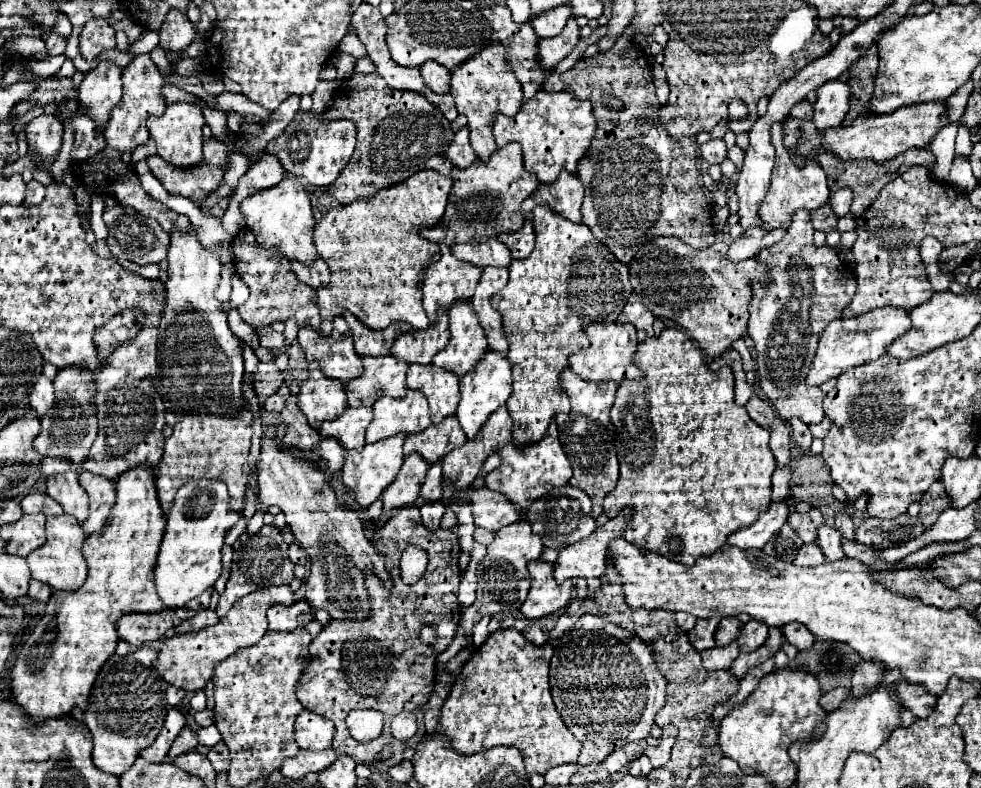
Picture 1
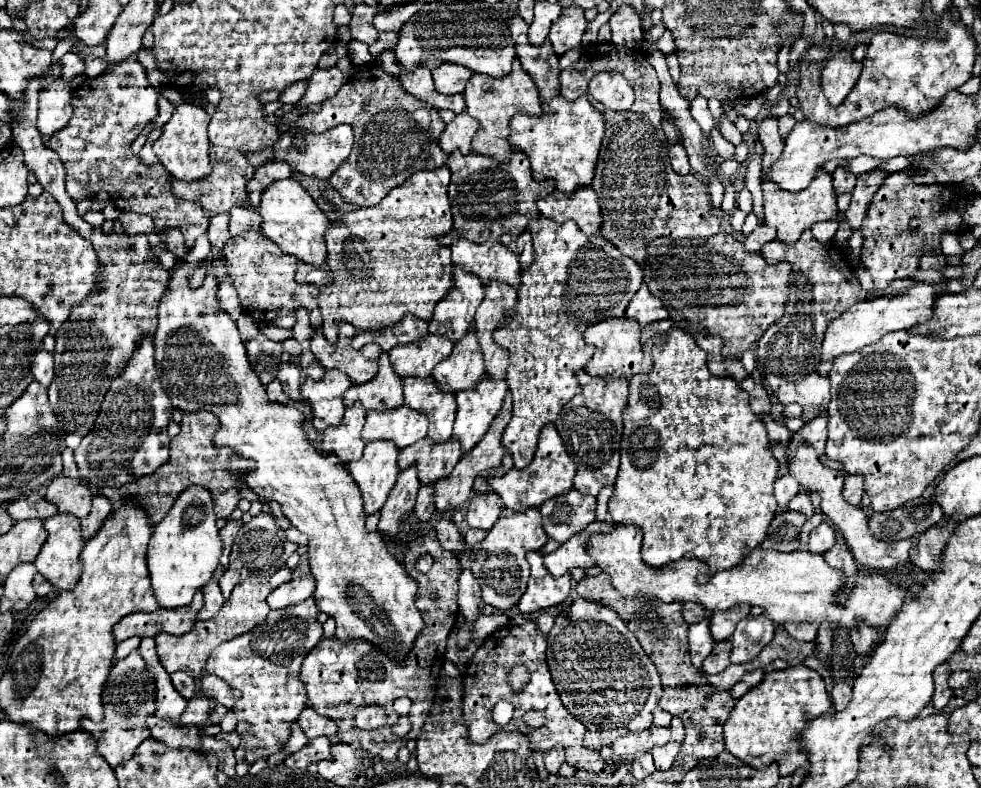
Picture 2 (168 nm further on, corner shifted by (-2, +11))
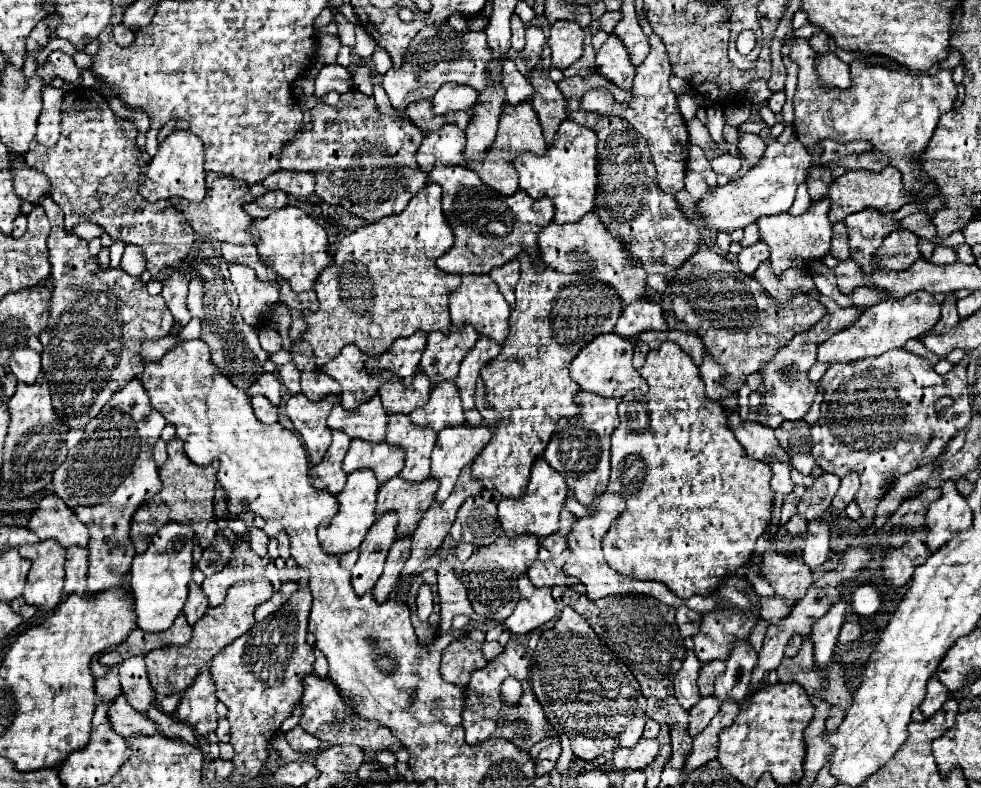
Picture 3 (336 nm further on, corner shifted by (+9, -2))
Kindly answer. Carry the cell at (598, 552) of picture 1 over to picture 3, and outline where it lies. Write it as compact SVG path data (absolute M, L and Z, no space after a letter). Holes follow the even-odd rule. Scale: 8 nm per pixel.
M535 562L535 564L529 568L529 572L527 572L529 580L531 580L537 588L547 582L547 574L543 574L543 570L545 570L545 566L541 566L541 562Z

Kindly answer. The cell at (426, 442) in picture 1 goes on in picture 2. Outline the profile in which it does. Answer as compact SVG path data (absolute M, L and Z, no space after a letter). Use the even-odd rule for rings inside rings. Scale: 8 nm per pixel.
M420 439L420 443L400 451L398 469L404 471L414 465L418 469L420 485L434 485L436 481L450 477L454 465L460 459L460 453L460 443L456 443L456 439L450 439L440 447L432 447L432 443Z

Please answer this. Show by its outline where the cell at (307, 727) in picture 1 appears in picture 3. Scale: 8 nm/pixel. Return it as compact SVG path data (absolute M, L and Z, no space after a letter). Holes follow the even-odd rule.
M295 726L293 730L289 730L289 732L285 734L285 738L287 738L287 742L291 744L293 750L303 752L303 754L315 752L315 750L319 750L319 746L321 746L321 740L317 740L317 738L311 736L311 734L307 734L301 726Z

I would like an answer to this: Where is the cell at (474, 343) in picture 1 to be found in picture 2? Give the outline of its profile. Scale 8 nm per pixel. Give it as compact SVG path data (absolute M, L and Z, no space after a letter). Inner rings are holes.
M470 331L460 343L454 345L452 355L438 363L432 371L432 379L442 393L468 391L484 377L484 359L480 355L476 333Z

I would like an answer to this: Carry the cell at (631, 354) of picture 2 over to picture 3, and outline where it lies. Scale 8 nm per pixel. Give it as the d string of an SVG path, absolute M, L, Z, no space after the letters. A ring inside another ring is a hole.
M615 332L601 334L593 342L589 342L573 358L573 362L571 362L573 380L581 386L581 390L587 390L587 392L593 392L593 394L599 394L599 396L623 398L633 388L639 388L639 390L647 392L647 382L633 368L631 356L633 356L633 344L627 338L617 336Z

